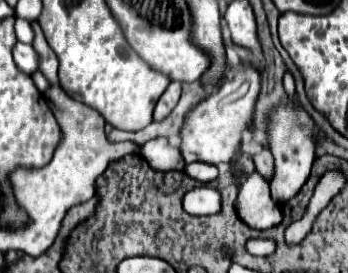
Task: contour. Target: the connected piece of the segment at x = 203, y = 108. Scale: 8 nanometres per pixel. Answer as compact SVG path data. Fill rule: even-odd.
M242 63L232 81L222 81L208 99L196 105L188 113L186 125L182 129L180 151L186 163L194 163L194 161L202 161L210 165L234 163L238 155L238 147L242 145L242 133L252 129L254 125L254 109L256 109L258 93L260 93L258 73L254 71L254 67Z

